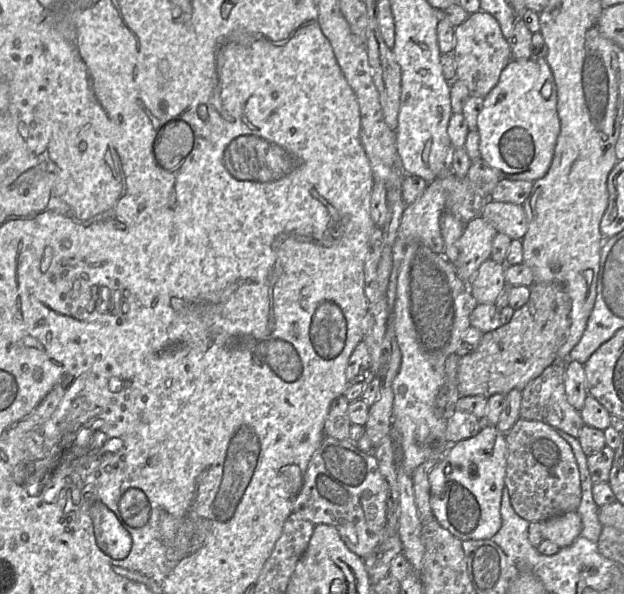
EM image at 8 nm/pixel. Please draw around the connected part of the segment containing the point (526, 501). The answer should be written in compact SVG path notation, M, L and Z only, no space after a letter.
M519 418L505 437L508 447L505 487L516 513L529 522L543 522L576 511L582 498L579 468L572 448L557 430L541 421Z

